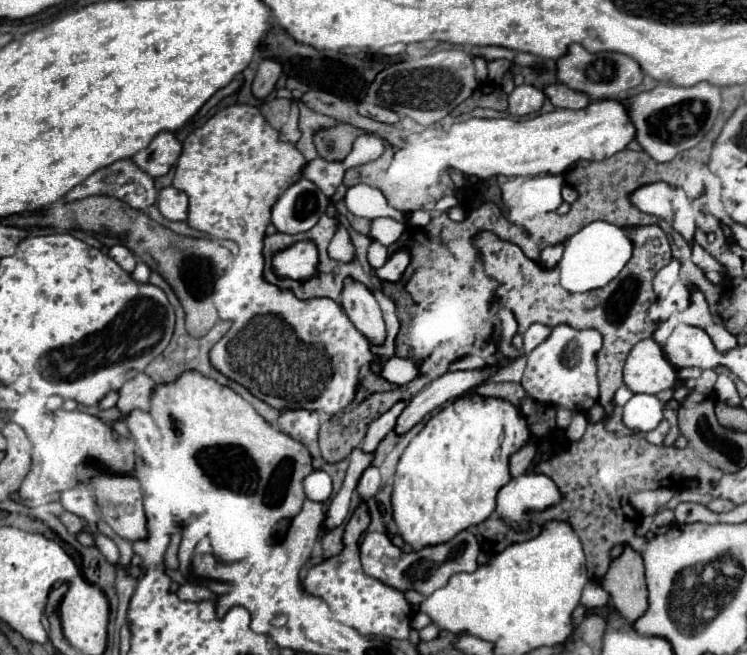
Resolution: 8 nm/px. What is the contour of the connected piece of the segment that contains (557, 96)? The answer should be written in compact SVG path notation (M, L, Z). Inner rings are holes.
M564 84L548 86L544 92L546 92L546 96L550 98L550 102L552 102L556 108L580 110L580 108L586 108L586 106L590 104L590 98L588 98L584 92L572 90L572 88L564 86Z

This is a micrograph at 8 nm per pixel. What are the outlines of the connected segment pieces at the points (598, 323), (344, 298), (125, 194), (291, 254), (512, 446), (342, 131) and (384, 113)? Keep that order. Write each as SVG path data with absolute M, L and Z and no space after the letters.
M656 224L624 226L622 230L626 232L626 236L634 246L630 264L626 264L626 268L622 268L622 272L610 284L606 284L606 288L582 294L566 292L558 284L554 270L542 268L536 262L528 260L516 244L504 242L492 232L482 232L480 236L474 238L474 244L480 248L484 256L486 274L500 284L496 296L508 310L512 310L518 322L518 334L524 334L528 326L534 322L540 322L550 328L554 328L556 324L570 324L574 328L596 328L602 334L604 346L598 352L598 380L600 380L598 404L606 408L606 414L612 414L614 410L612 396L622 386L622 368L630 348L636 342L650 338L654 334L656 324L650 322L646 314L650 304L656 300L652 280L656 272L672 260L668 238L660 226Z
M354 278L344 280L344 288L340 294L340 304L346 310L348 318L354 322L354 326L372 342L382 344L386 336L384 320L380 306L372 294L372 290Z
M118 160L106 168L96 170L82 184L72 188L66 194L66 200L74 202L96 194L120 198L136 210L146 210L158 198L154 180L146 176L146 172L142 172L132 160Z
M298 242L284 252L278 252L272 260L274 272L280 278L306 280L316 274L318 266L318 250L312 242Z
M472 392L454 400L448 410L432 416L402 452L392 484L392 518L410 550L418 552L430 544L442 544L458 532L486 520L496 508L498 490L510 480L510 456L530 440L526 420L518 414L516 406L500 398L484 398Z
M338 124L334 128L326 128L316 134L314 142L318 148L318 154L324 160L344 160L348 152L352 150L354 140L362 134L362 130L350 126L350 124Z
M360 102L358 112L360 112L362 116L374 118L374 120L378 120L378 122L386 122L386 124L394 124L394 122L398 122L398 120L400 120L400 118L398 118L398 114L390 112L388 108L374 106L374 104L368 104L368 102Z

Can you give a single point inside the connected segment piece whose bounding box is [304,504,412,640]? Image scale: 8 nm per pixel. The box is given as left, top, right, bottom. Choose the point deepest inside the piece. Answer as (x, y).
(374, 609)

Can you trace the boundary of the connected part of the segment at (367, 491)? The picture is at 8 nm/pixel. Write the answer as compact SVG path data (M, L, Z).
M368 466L362 472L356 490L360 492L362 498L372 498L372 496L376 496L378 488L380 488L380 470L378 470L378 466Z

